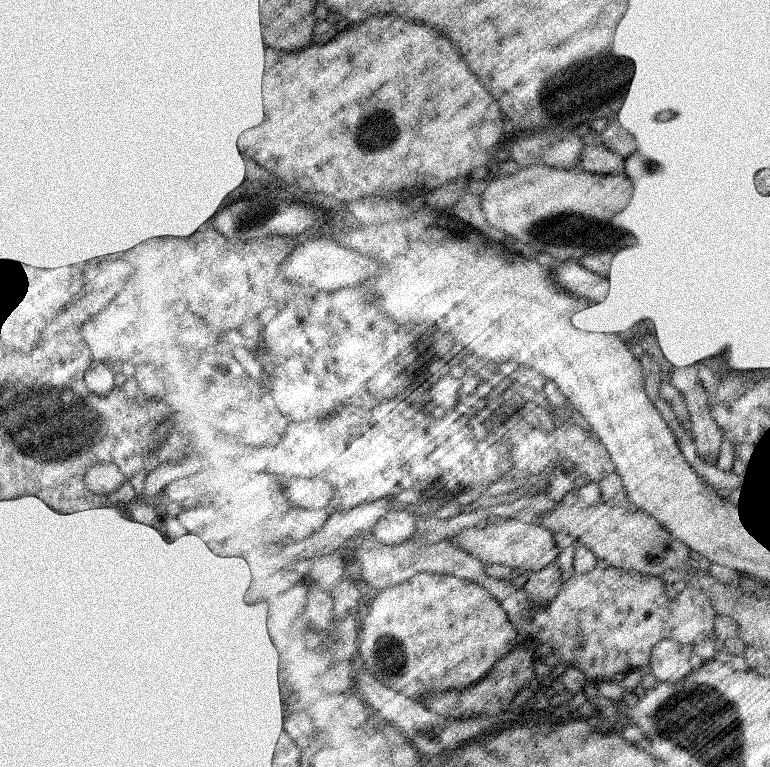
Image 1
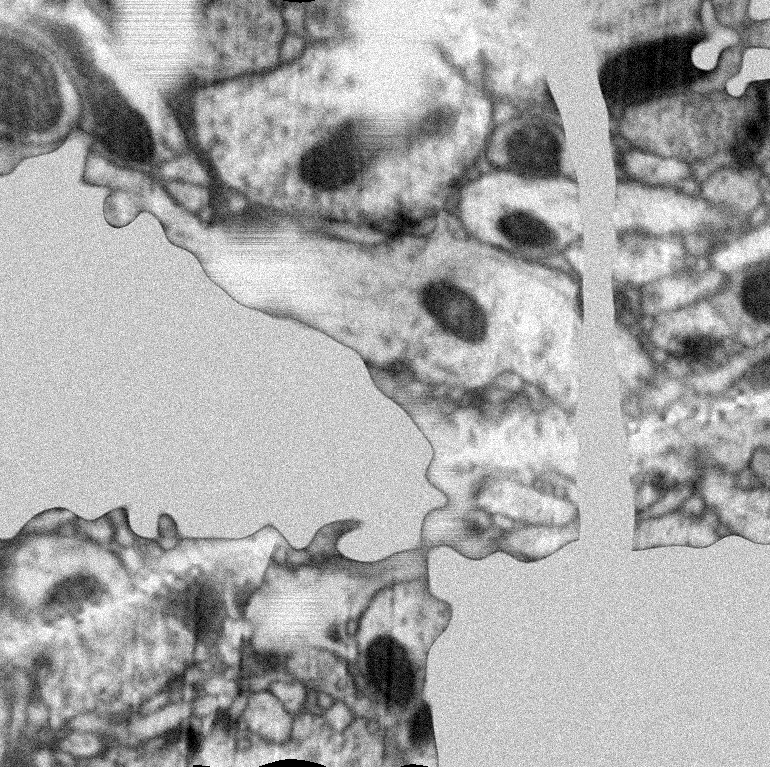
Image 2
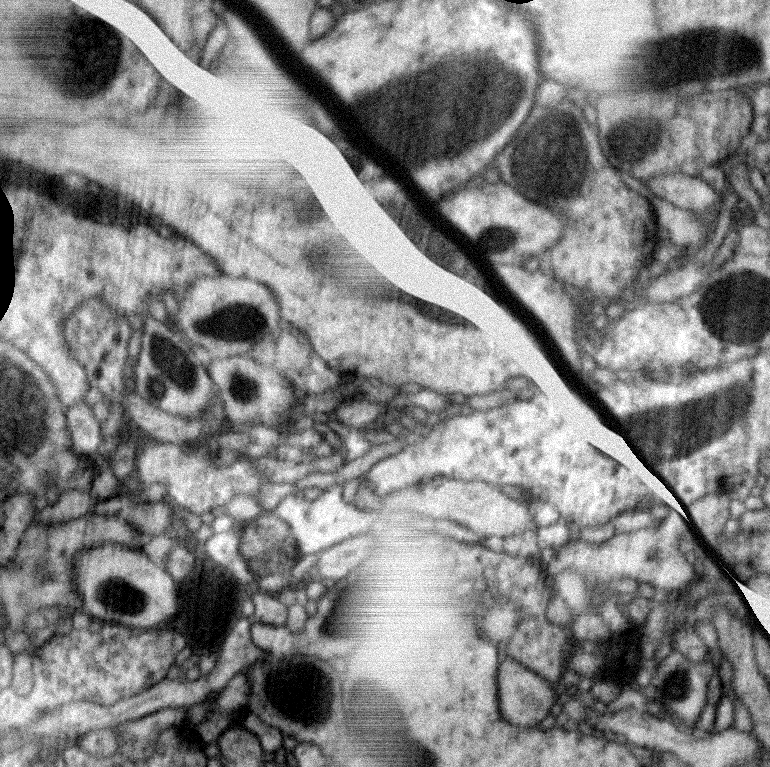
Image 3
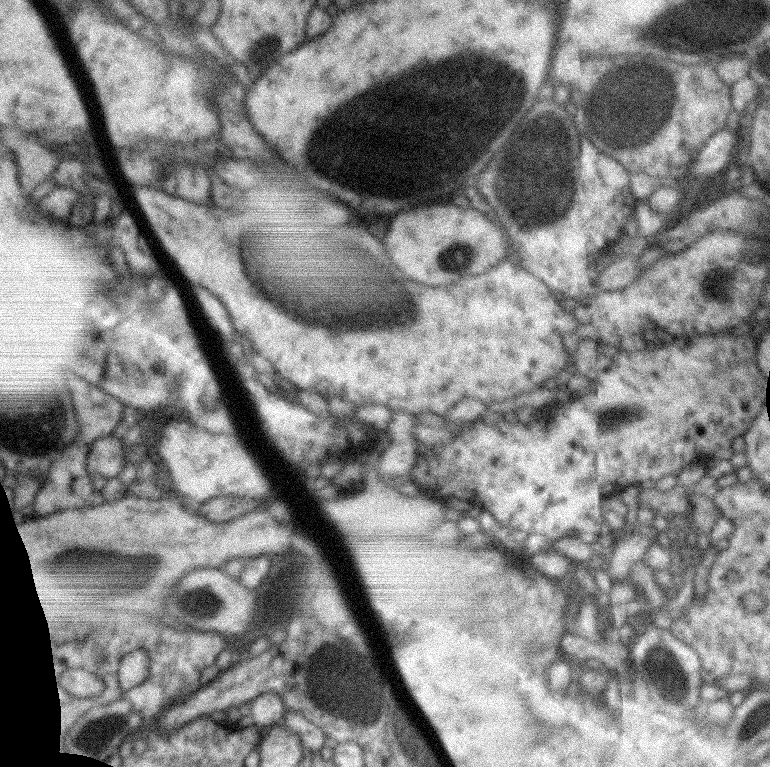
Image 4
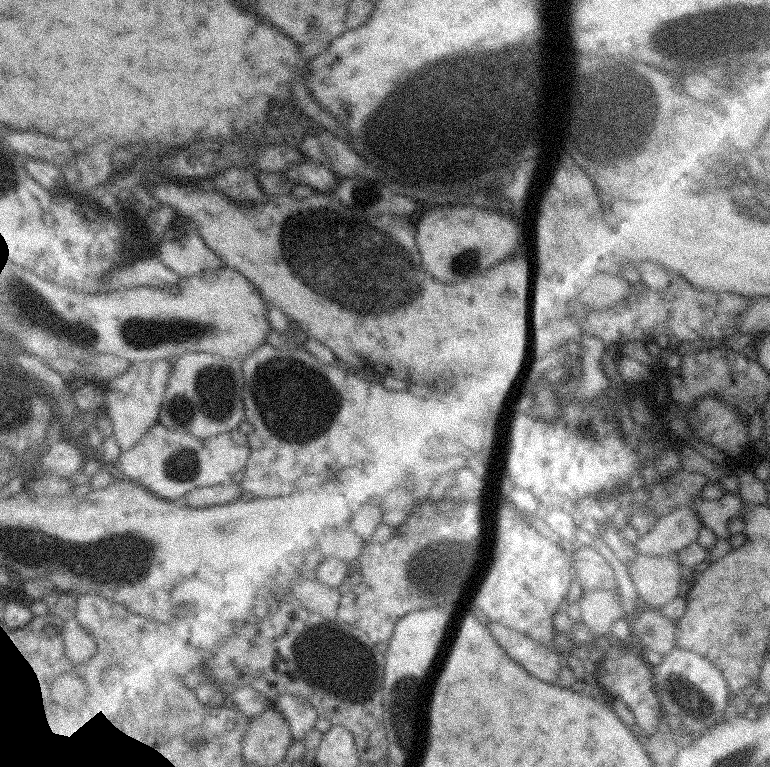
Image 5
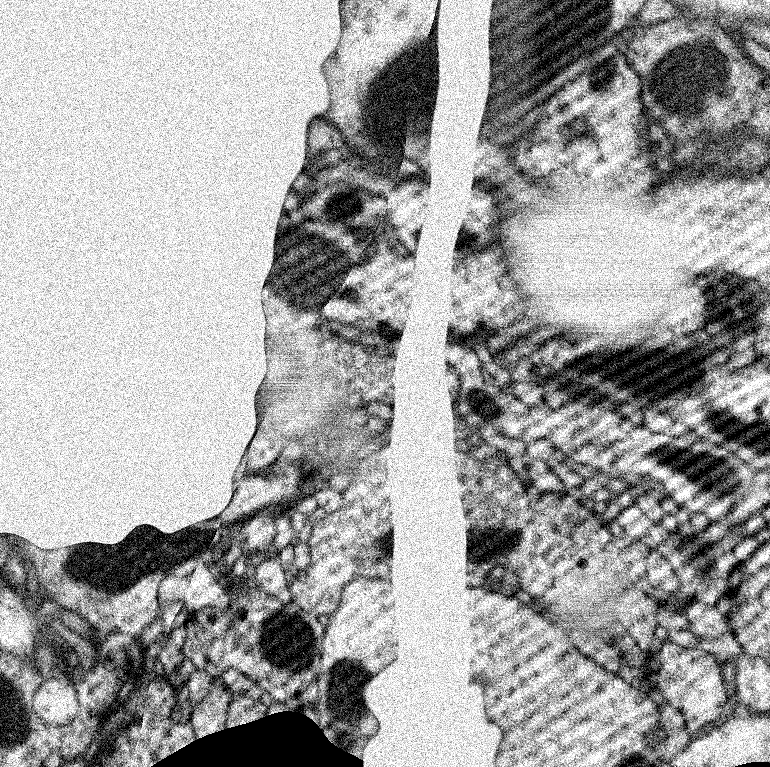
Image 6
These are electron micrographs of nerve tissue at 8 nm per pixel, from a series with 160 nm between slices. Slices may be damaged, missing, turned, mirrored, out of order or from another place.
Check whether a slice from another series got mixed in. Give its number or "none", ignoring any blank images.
none

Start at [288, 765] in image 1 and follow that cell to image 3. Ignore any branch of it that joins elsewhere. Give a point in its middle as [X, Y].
[241, 756]

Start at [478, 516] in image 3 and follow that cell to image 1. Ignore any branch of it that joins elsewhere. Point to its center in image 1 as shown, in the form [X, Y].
[627, 538]

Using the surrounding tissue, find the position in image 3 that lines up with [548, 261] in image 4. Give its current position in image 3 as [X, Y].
[560, 249]

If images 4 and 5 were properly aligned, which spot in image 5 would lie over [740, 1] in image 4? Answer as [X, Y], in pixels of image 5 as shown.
[715, 25]

